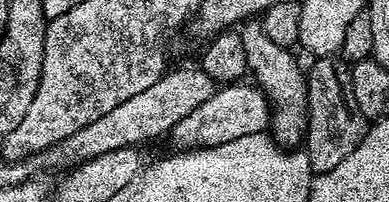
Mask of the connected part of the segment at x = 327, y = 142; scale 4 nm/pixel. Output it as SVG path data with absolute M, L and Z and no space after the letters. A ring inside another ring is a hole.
M334 56L317 57L306 70L307 79L307 131L305 152L311 164L312 174L333 171L341 159L349 159L353 151L363 142L369 121L363 117L357 105L351 78L352 66ZM337 60L337 61L335 61Z

